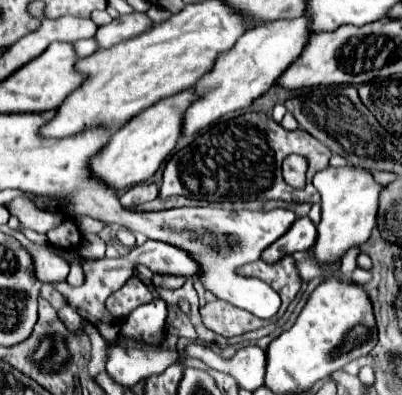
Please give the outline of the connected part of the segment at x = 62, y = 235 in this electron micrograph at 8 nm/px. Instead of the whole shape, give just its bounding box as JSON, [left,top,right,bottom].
[47,219,81,249]

